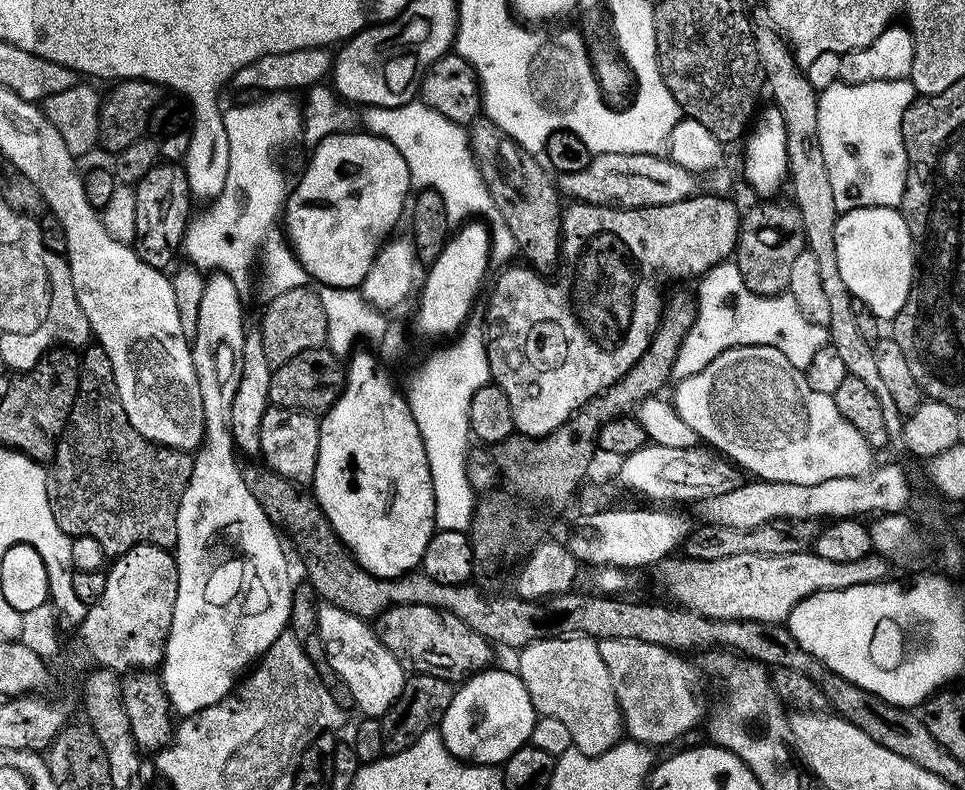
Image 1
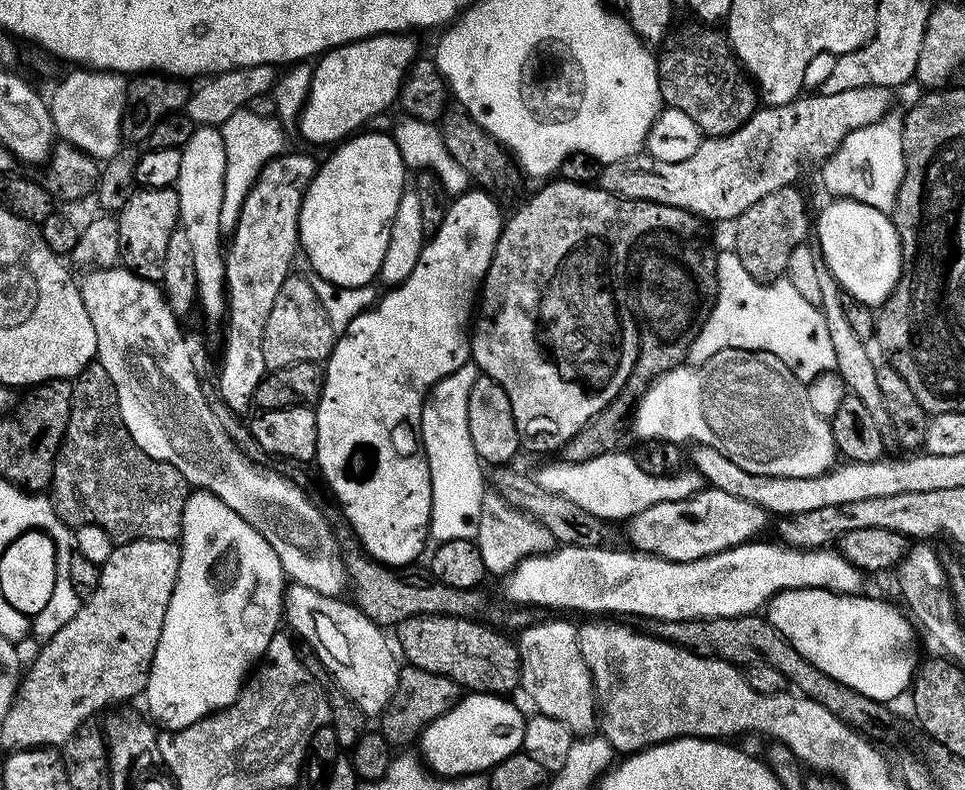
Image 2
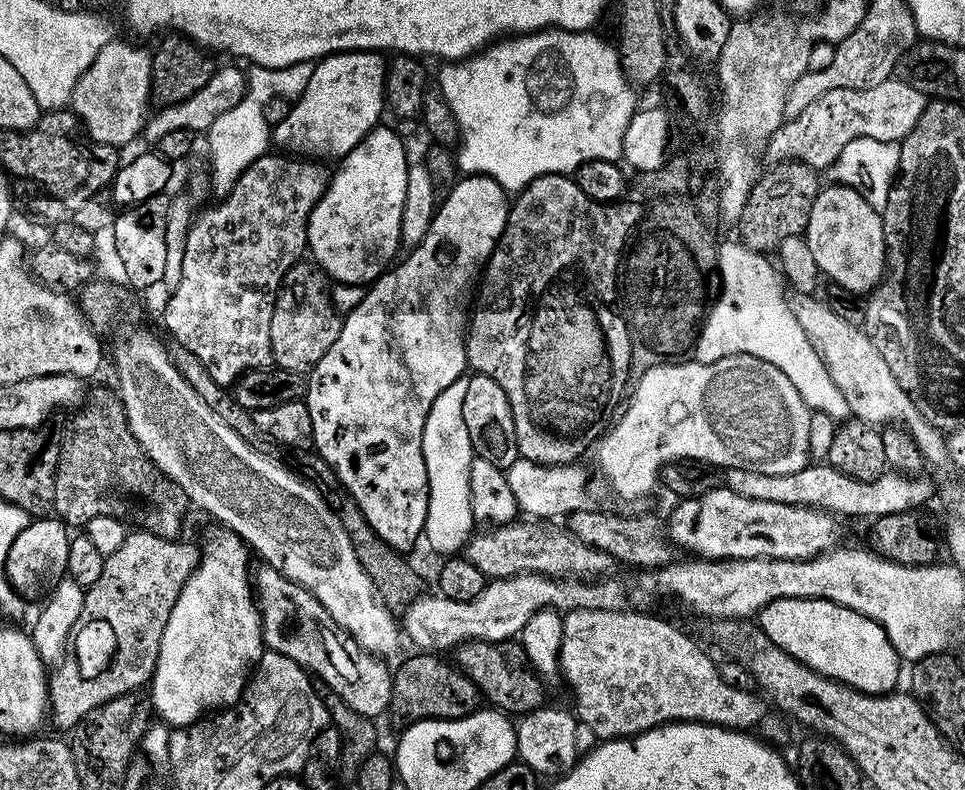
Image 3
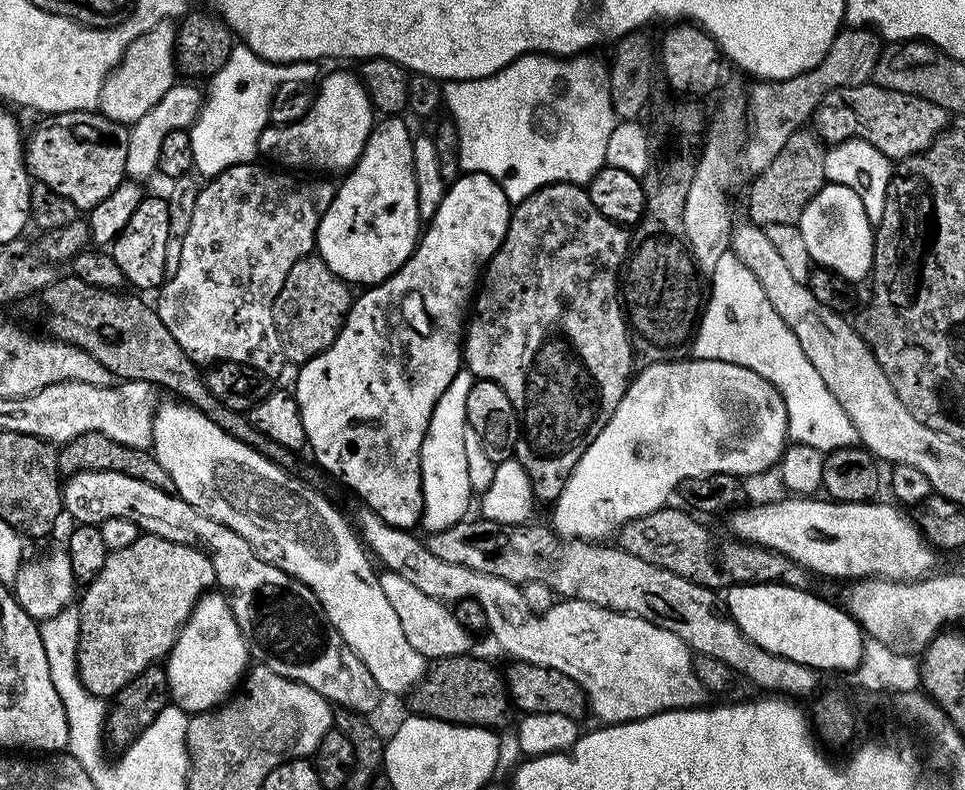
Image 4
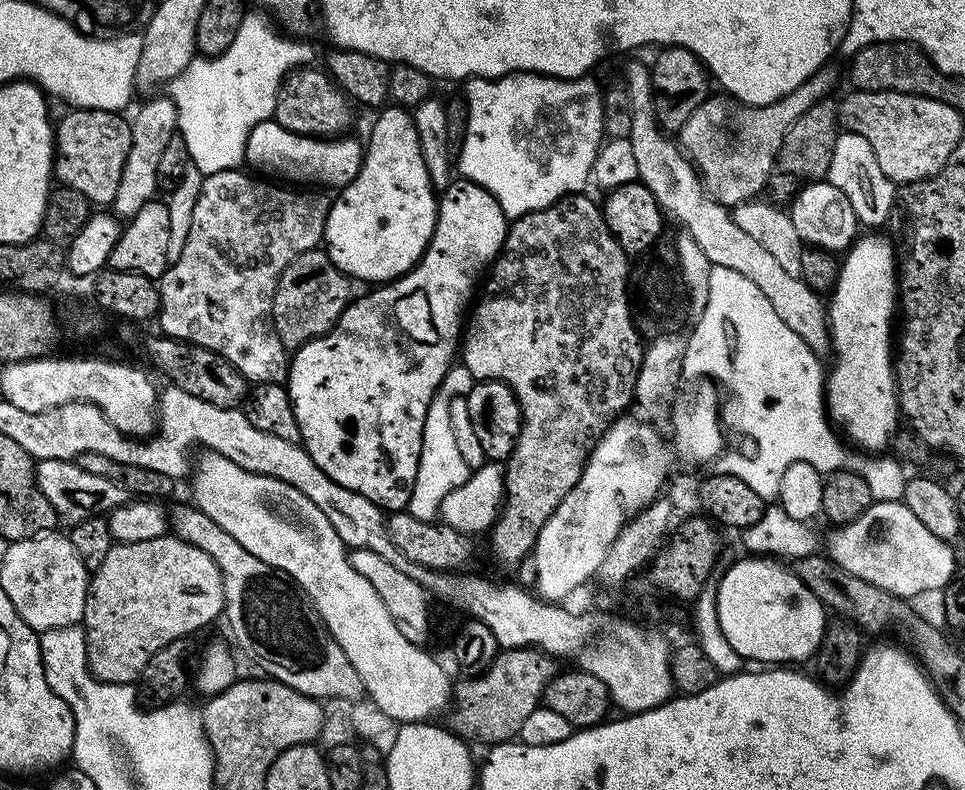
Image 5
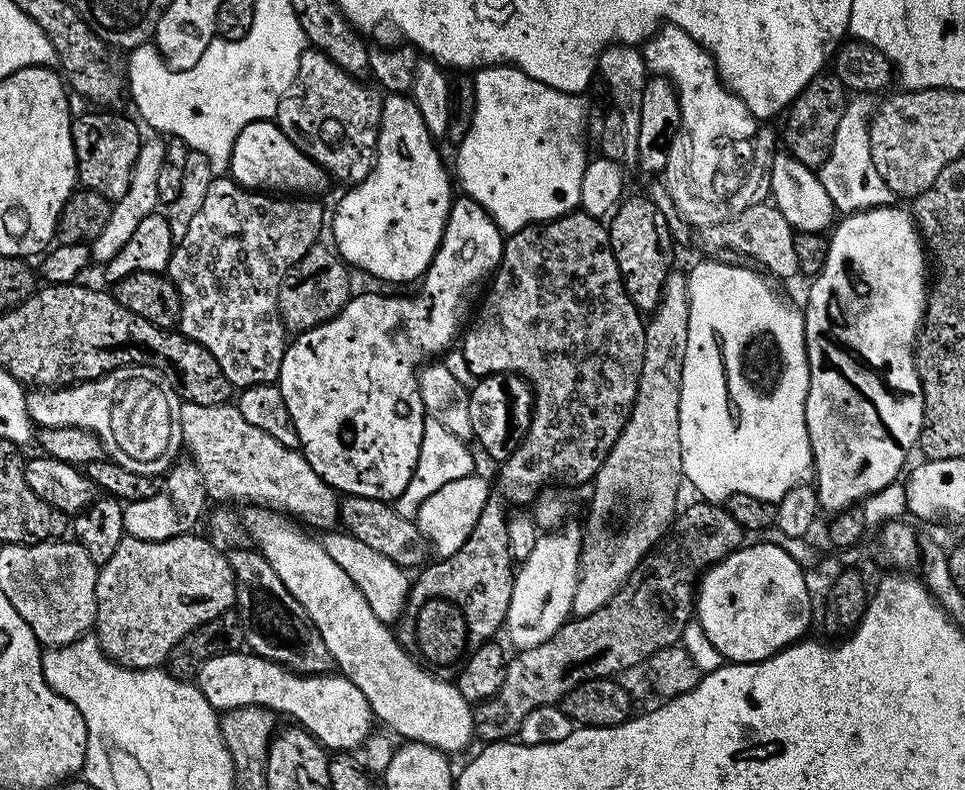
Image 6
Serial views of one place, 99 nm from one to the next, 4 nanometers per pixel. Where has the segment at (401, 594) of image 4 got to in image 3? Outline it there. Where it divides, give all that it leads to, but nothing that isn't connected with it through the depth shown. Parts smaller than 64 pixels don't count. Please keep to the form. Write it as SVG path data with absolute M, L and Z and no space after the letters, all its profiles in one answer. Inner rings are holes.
M523 572L517 576L507 576L505 580L493 580L489 579L488 585L482 590L482 594L478 594L478 598L473 600L451 600L445 596L439 594L433 594L433 596L428 596L428 594L422 594L415 600L415 602L409 606L408 609L402 613L402 632L405 637L408 636L417 644L417 649L423 650L428 654L444 654L444 651L455 649L457 644L464 644L468 640L511 640L513 638L519 637L526 626L526 622L530 621L531 616L542 608L552 608L557 610L571 610L574 608L597 608L598 610L624 610L629 607L628 604L628 592L620 584L600 584L604 582L589 582L584 578L553 578L550 576L539 576L536 572Z

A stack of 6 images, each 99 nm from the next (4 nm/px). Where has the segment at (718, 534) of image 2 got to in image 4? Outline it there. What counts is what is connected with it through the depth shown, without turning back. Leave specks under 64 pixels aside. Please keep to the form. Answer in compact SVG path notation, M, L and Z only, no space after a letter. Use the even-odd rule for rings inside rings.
M799 494L788 499L792 500L772 500L769 504L752 504L749 508L737 507L727 517L728 528L732 531L729 533L745 544L757 544L786 554L786 558L798 562L817 577L837 576L843 582L855 582L861 578L914 581L929 575L935 569L932 567L936 564L937 553L915 523L900 513L903 511L895 503L841 504L839 500L816 500L820 498Z

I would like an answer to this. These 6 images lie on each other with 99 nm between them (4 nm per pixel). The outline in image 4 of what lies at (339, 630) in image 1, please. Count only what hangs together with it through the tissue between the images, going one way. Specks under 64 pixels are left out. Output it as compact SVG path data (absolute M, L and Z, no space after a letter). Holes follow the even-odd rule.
M107 468L95 470L77 470L67 477L62 484L62 508L73 516L76 524L95 524L99 526L106 518L126 518L134 522L141 533L158 538L166 538L166 542L178 542L178 546L190 546L202 549L214 566L216 584L219 591L228 597L228 605L232 607L234 618L238 622L238 630L242 630L244 640L248 643L251 659L268 665L274 674L282 674L282 678L290 678L310 686L310 690L318 690L333 705L351 708L361 714L372 714L380 704L382 693L374 682L374 674L366 670L362 658L346 646L342 634L326 618L318 598L301 580L295 580L290 574L278 570L278 566L268 564L261 556L256 555L246 538L230 526L222 526L222 522L214 522L202 510L190 506L175 492L163 492L158 486L150 486L150 482L142 482L142 478L134 478L125 472L109 472Z

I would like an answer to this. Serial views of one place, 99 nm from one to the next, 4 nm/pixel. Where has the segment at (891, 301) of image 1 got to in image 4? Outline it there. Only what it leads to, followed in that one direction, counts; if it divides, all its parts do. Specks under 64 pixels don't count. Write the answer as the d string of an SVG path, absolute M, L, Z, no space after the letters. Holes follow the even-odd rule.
M828 184L825 191L814 194L806 210L802 210L798 227L813 265L829 268L850 282L857 282L863 276L865 279L871 273L876 245L874 221L866 214L862 198L858 198L850 186Z

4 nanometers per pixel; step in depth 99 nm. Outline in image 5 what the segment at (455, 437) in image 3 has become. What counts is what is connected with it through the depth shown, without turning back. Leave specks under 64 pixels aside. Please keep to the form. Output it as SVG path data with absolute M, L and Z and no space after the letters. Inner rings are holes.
M454 364L444 375L444 381L440 384L440 391L436 393L436 397L430 402L430 410L426 414L426 426L422 430L422 454L418 462L418 478L414 482L412 497L406 509L414 518L435 521L440 515L440 507L446 498L446 494L450 494L468 480L470 470L466 466L466 462L462 462L462 454L459 452L457 444L454 443L454 429L450 426L450 406L448 401L463 397L473 388L475 383L476 381L470 374L470 370L466 370L462 364Z

